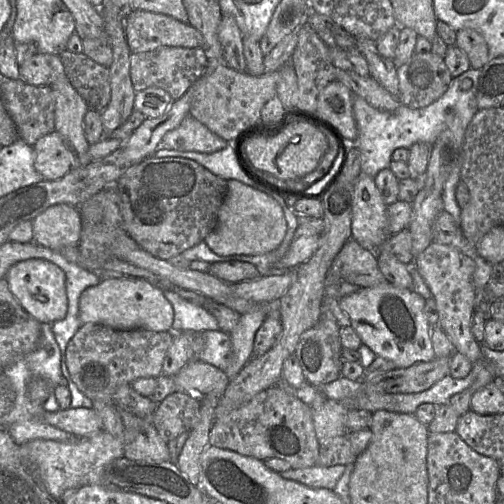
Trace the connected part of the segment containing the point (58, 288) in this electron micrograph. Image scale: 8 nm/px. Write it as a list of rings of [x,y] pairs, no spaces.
[[[30,258],[12,265],[6,275],[9,289],[24,310],[40,323],[54,323],[67,313],[65,273],[54,263]]]

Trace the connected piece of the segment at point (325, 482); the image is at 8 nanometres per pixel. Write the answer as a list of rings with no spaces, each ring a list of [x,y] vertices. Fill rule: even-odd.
[[[345,465],[312,466],[280,472],[280,476],[312,488],[333,490],[346,469]]]

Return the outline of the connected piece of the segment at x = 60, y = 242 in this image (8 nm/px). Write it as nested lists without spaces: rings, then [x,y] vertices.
[[[64,203],[48,207],[32,220],[33,242],[51,250],[77,245],[81,229],[78,208]]]

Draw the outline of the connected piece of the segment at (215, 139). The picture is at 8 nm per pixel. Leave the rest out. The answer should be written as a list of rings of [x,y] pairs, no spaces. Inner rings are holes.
[[[188,115],[176,128],[163,136],[156,150],[170,149],[209,154],[220,151],[227,145],[228,142],[225,139],[214,134],[204,124]]]

